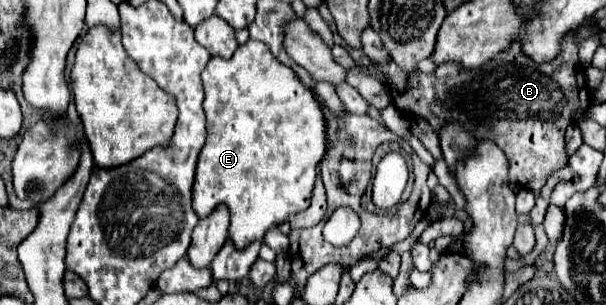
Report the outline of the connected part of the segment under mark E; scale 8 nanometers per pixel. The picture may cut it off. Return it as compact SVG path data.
M249 39L239 45L231 59L211 57L201 73L207 115L207 141L201 149L195 183L193 205L197 215L209 215L219 203L225 203L231 211L229 239L243 249L251 241L261 241L271 225L283 223L291 213L299 213L309 207L315 165L325 155L327 147L327 119L317 101L313 89L309 89L293 69L279 63L269 47L261 41Z

